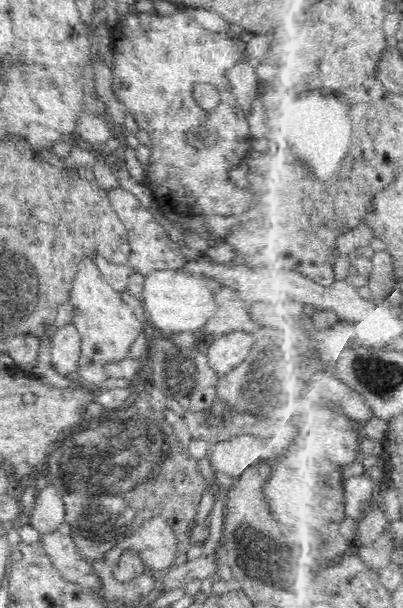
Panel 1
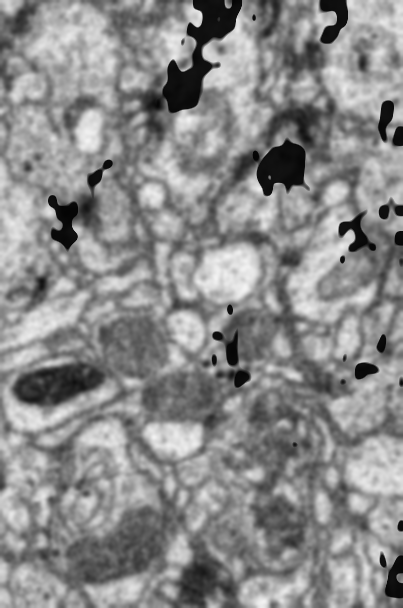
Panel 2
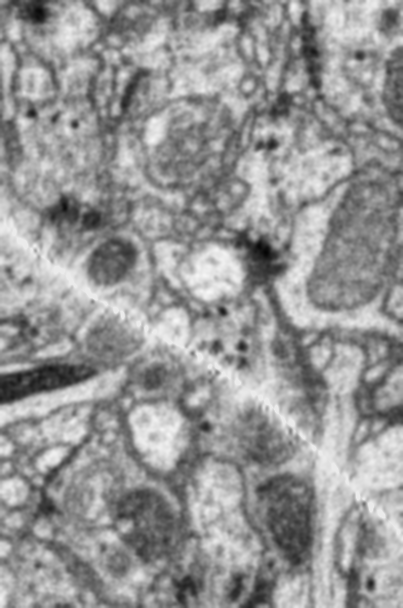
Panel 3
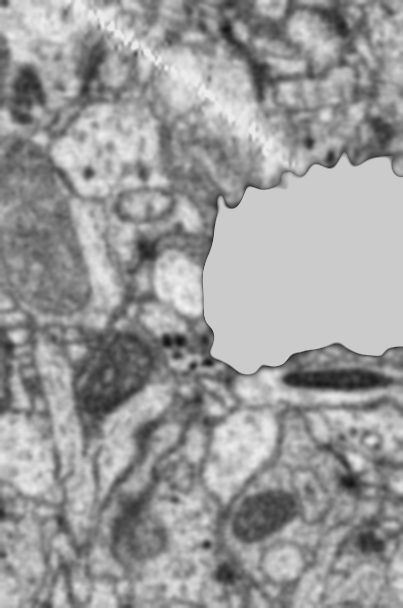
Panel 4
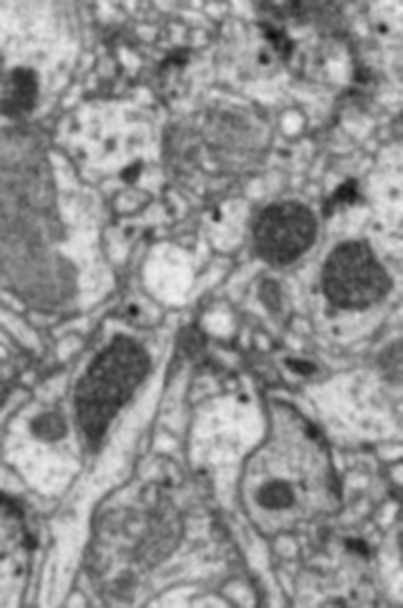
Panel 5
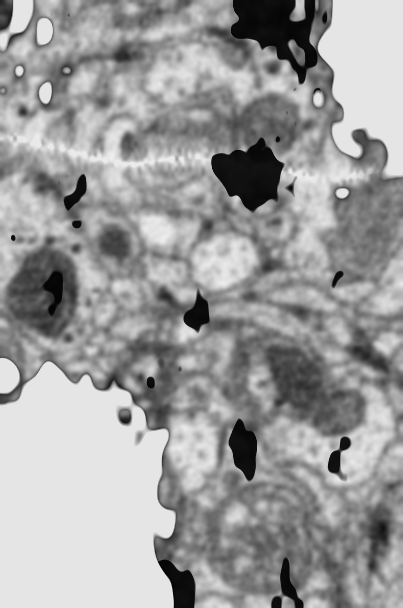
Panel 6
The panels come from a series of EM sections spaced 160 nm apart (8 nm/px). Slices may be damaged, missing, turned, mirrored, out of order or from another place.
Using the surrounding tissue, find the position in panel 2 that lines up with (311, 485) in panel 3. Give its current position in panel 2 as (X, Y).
(302, 497)

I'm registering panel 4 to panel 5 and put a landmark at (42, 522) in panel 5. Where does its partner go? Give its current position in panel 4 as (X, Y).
(53, 512)

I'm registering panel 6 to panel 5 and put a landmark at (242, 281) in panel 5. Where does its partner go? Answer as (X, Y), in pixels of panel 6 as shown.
(154, 299)

